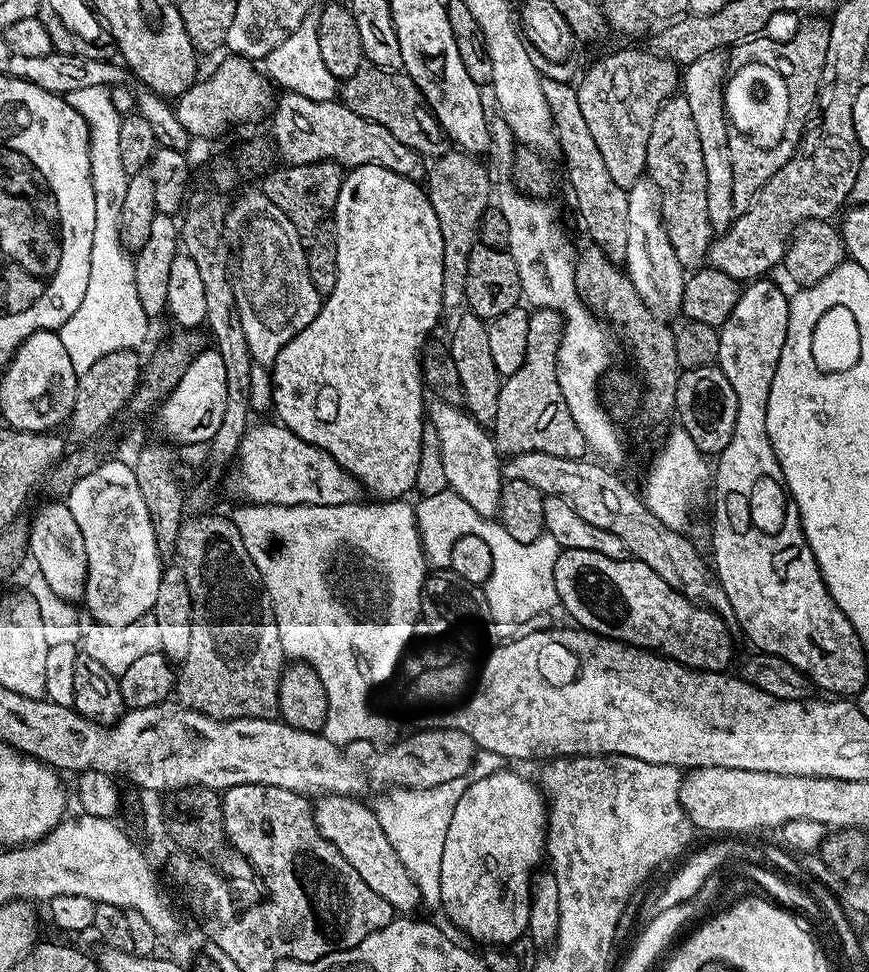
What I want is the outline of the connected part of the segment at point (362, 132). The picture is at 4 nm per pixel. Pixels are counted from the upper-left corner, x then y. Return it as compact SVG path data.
M283 91L277 97L273 110L270 130L286 134L282 149L277 151L283 163L306 165L330 160L348 170L359 165L376 164L408 179L425 177L426 164L422 156L394 138L386 127L362 118L338 100L312 101L298 93Z

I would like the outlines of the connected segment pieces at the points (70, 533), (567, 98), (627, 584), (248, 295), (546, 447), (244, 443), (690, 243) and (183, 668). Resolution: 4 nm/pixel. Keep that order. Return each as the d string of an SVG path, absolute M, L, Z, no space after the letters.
M56 498L49 501L30 516L30 560L36 563L35 571L46 578L58 598L80 602L84 598L84 579L88 573L86 542L82 542L82 530L78 530L78 522L74 522L74 514L70 514L67 503Z
M542 78L544 98L551 110L552 127L557 147L566 160L568 180L574 194L578 214L592 238L591 243L600 247L612 263L623 263L627 245L627 189L616 183L607 171L606 162L587 129L586 118L578 105L576 88L570 82Z
M561 549L555 560L555 588L561 607L565 608L575 625L621 640L624 644L632 644L635 648L645 648L648 652L657 652L687 668L695 668L698 672L724 672L732 660L732 636L728 633L729 625L723 618L704 608L701 604L690 602L682 594L678 594L669 584L662 582L646 562L629 558L606 558L606 554L598 551Z
M256 190L256 192L244 192L236 201L233 199L229 203L228 211L224 213L224 242L227 244L230 253L232 289L234 290L234 298L238 302L238 314L242 318L242 334L246 334L246 346L250 346L250 354L257 365L271 366L278 358L278 354L282 354L286 345L299 332L306 330L306 326L310 326L310 322L314 322L314 318L320 313L322 297L314 288L310 274L307 272L307 258L305 249L302 247L302 238L294 230L294 222L290 222L290 218L286 218L282 214L282 210L278 210L278 206L274 206L274 202L270 202L270 198L266 198L263 190Z
M549 308L535 309L529 315L530 327L526 329L526 358L514 374L503 377L501 393L498 396L498 414L494 425L494 441L498 453L511 457L526 451L542 451L545 454L562 455L574 459L583 457L589 451L582 430L570 418L570 410L566 406L566 398L562 398L562 386L558 386L556 373L556 355L564 333L564 319L559 312Z
M279 422L256 424L244 433L236 447L232 488L241 501L250 504L313 504L314 506L355 505L362 485L333 456L298 438Z
M673 94L658 110L654 126L650 126L650 138L646 154L647 179L654 182L660 195L660 213L666 226L666 238L678 254L678 262L685 270L695 270L707 261L708 247L714 233L710 222L710 210L706 206L706 166L702 166L702 142L698 142L698 129L690 114L690 102L682 94Z
M192 514L183 521L177 536L175 555L186 576L192 603L190 650L179 665L174 696L185 708L206 714L215 720L262 718L275 720L280 715L280 674L286 664L282 638L278 638L278 622L272 604L264 592L258 570L246 554L242 534L227 515Z

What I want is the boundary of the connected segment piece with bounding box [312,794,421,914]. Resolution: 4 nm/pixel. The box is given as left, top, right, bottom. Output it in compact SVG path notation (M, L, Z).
M324 794L317 800L320 801L315 801L312 817L322 838L331 842L338 854L342 854L342 858L354 866L358 878L362 878L362 882L366 882L374 894L390 902L393 913L415 913L412 911L421 907L420 891L406 866L402 866L402 858L398 858L394 846L390 846L390 838L386 838L386 830L382 830L375 811L369 805L367 808L363 799L355 797Z

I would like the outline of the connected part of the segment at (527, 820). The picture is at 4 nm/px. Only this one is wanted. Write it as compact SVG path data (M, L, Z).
M492 772L481 780L469 783L454 814L450 814L450 826L446 830L446 842L442 846L442 894L441 905L476 940L485 940L488 946L503 946L519 940L528 926L529 884L534 869L546 852L548 810L541 789L535 783L523 780L516 772Z

